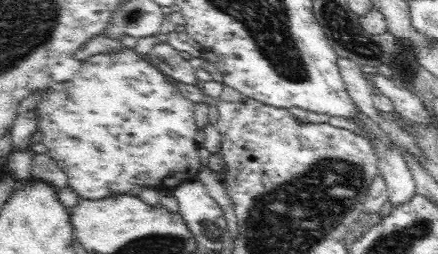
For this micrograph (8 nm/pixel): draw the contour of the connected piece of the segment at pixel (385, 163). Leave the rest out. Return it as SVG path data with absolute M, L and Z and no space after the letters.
M376 138L374 140L374 150L376 150L378 173L385 180L391 205L407 203L412 196L419 194L410 167L406 165L404 157L400 155L396 146L386 148Z

